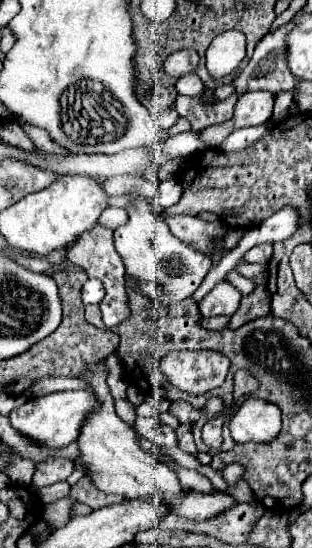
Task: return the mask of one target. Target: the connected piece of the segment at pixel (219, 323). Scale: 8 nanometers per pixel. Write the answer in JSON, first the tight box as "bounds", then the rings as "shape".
{"bounds":[201,316,230,330],"shape":[[[217,316],[212,318],[205,318],[201,319],[201,326],[205,329],[209,330],[221,330],[229,324],[230,317],[228,316]]]}

